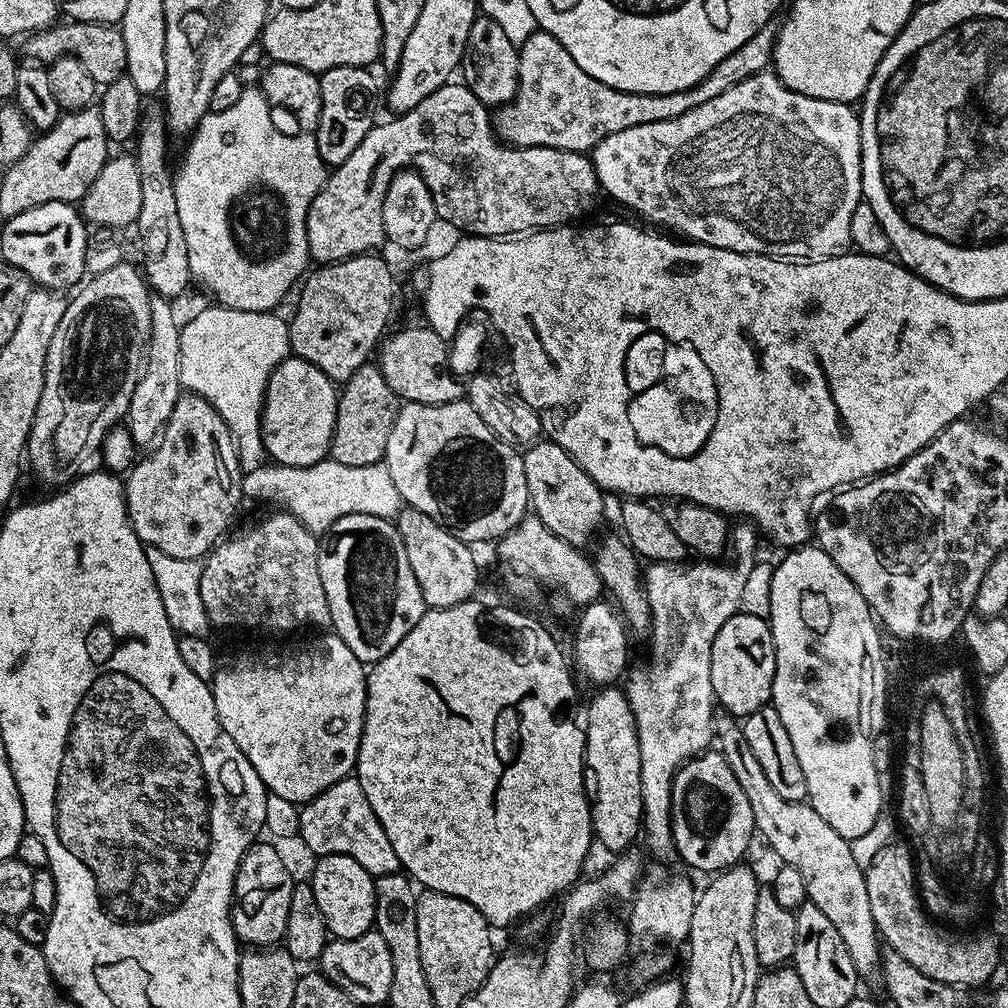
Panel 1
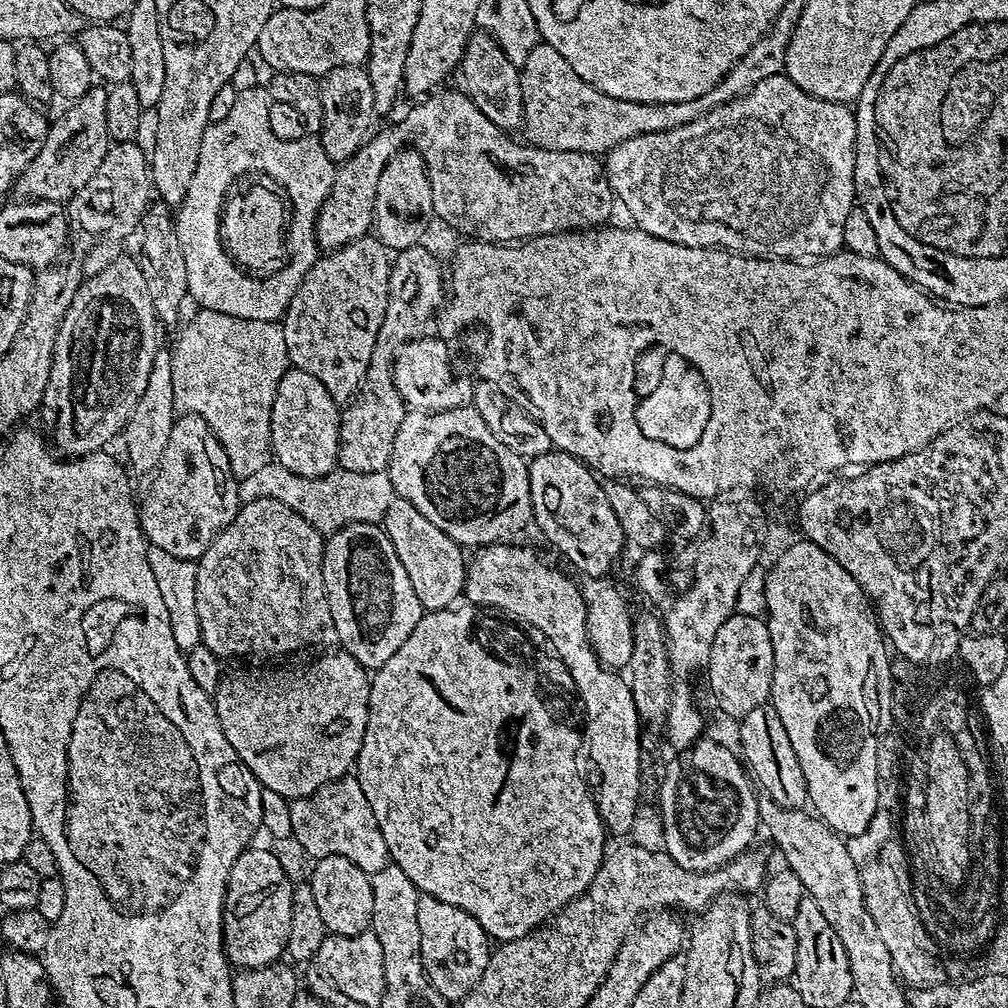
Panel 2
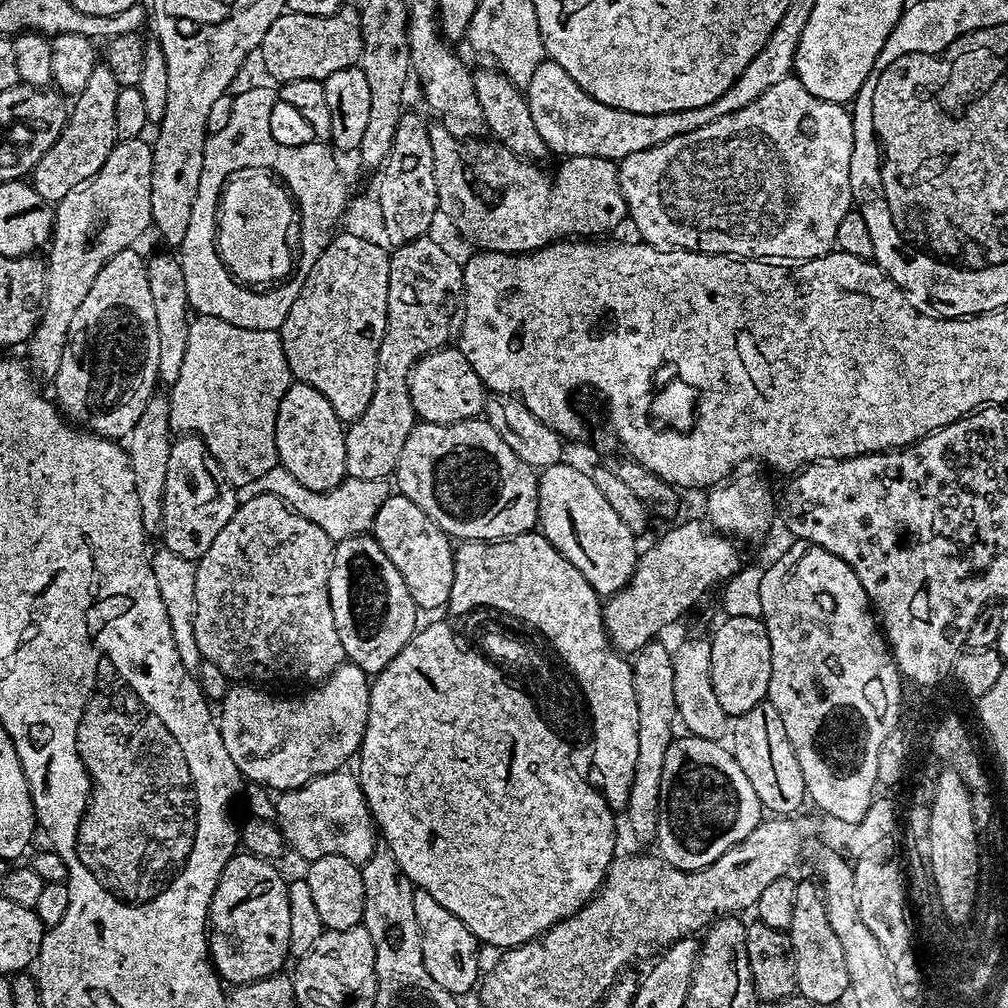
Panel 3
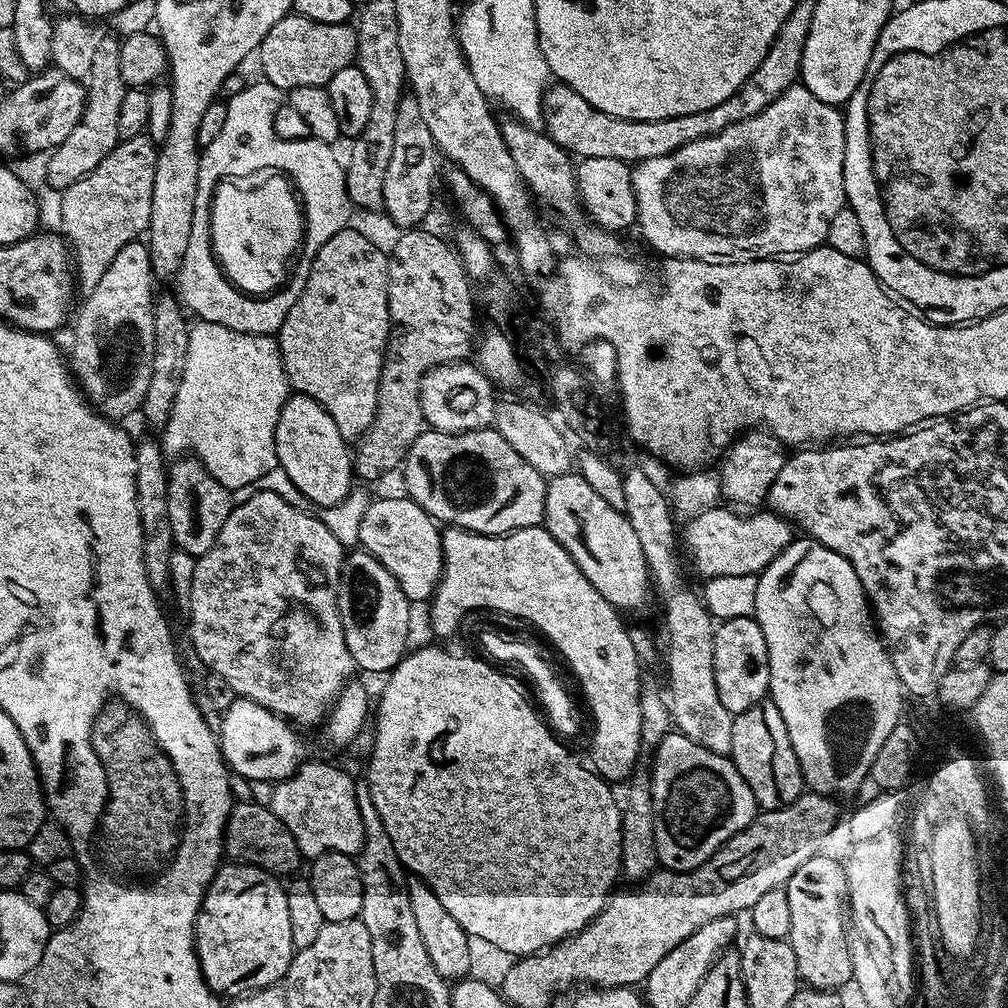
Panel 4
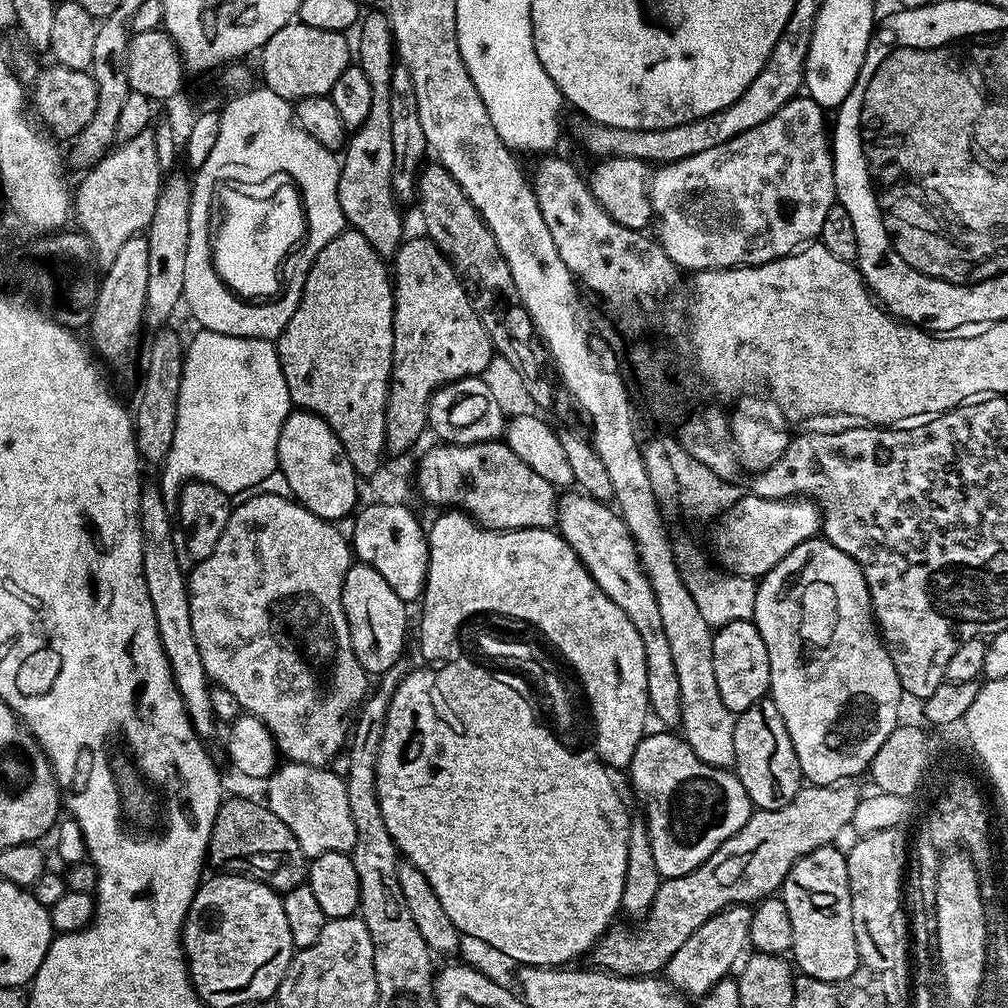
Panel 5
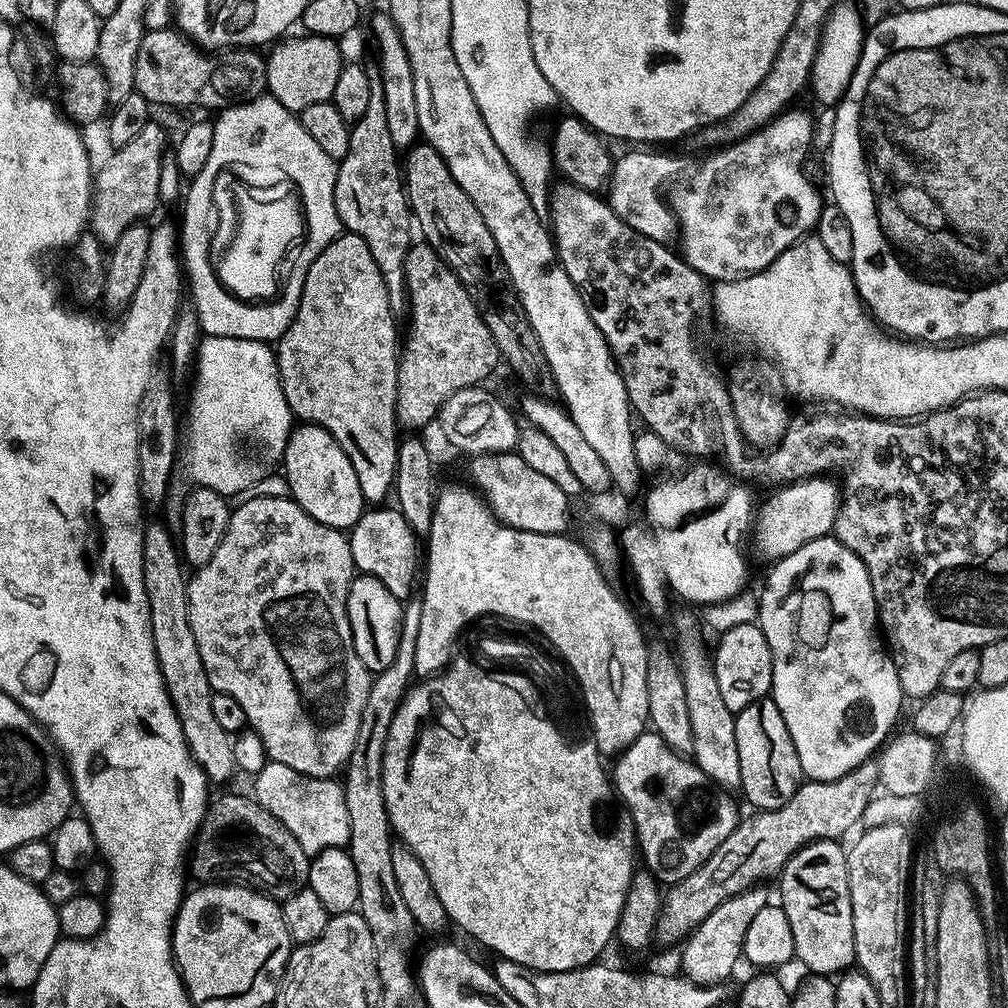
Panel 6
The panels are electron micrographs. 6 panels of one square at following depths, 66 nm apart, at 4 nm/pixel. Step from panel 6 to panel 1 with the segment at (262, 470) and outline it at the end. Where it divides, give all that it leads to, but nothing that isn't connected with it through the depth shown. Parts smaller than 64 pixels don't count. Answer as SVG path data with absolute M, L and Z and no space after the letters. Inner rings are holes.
M223 306L211 307L202 309L193 320L183 321L180 330L180 387L206 398L206 402L218 410L222 422L226 422L232 439L236 442L241 473L258 470L266 462L264 439L260 433L264 387L268 384L268 375L276 369L276 365L290 355L288 320L276 316L280 314L275 311L255 312Z

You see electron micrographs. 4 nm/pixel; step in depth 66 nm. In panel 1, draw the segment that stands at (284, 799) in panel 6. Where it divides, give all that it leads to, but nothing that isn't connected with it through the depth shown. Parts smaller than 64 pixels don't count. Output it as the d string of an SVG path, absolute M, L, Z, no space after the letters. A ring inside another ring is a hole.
M349 774L343 780L334 782L334 786L307 801L299 809L299 813L299 836L318 858L330 854L346 854L354 858L354 862L358 862L358 866L362 866L374 878L391 875L401 869L394 846L382 830L366 794L362 794L362 786L355 775Z

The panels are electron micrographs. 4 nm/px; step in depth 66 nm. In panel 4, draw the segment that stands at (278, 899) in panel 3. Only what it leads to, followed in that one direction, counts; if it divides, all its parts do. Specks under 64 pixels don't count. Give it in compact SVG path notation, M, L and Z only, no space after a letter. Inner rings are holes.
M239 862L221 863L217 867L216 877L208 884L200 903L200 913L196 916L195 949L204 980L212 992L231 998L258 988L279 985L294 955L285 885L265 868Z

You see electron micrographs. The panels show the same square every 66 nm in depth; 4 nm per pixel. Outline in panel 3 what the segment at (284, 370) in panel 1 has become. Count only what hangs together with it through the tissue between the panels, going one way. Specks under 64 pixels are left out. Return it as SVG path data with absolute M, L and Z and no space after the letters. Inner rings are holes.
M293 382L289 384L278 406L276 419L276 449L279 467L290 470L302 486L328 492L346 476L345 425L334 414L334 406L314 390L314 386Z

